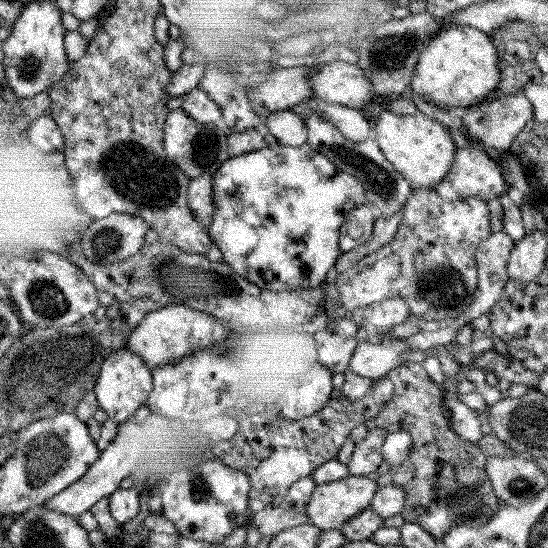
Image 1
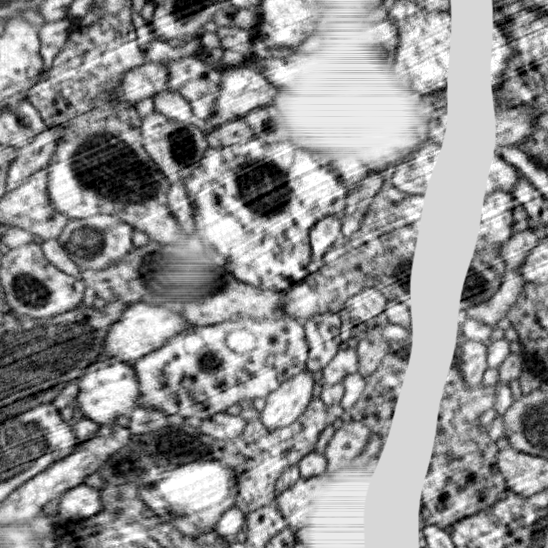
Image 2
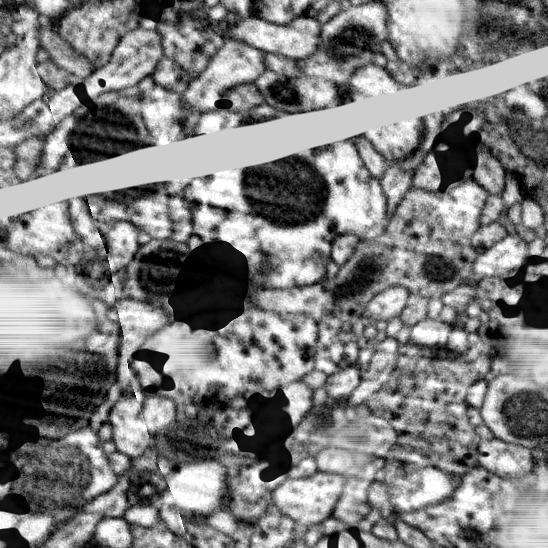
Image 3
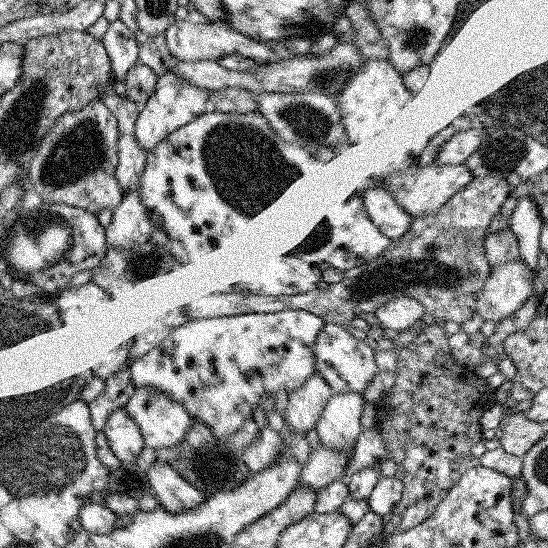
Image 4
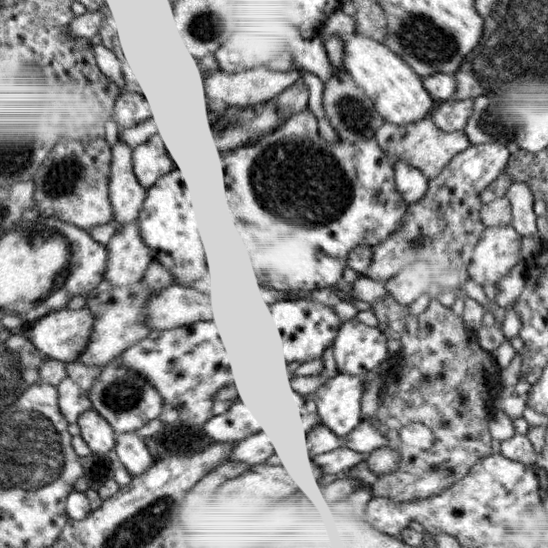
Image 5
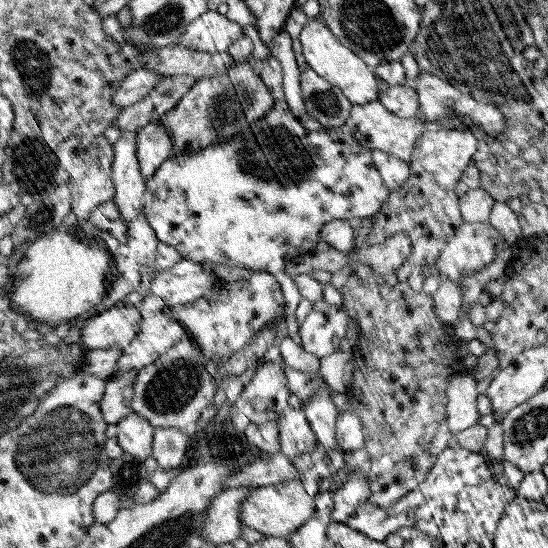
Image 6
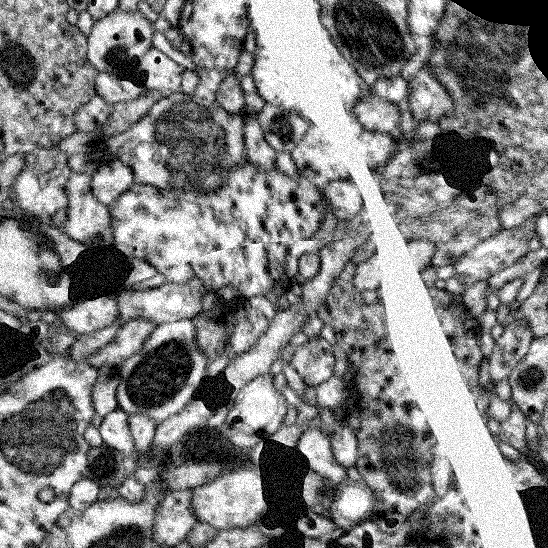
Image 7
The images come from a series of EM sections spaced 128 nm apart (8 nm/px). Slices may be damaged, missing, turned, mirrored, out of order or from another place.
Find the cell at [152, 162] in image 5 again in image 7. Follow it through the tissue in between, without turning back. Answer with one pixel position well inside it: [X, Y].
[114, 178]

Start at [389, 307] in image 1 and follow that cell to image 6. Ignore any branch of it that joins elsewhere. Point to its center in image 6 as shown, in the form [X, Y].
[386, 258]

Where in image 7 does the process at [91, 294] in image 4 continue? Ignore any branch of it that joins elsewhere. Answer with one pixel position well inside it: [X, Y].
[86, 316]

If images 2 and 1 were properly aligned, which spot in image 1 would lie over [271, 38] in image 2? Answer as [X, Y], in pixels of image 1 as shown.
[284, 39]

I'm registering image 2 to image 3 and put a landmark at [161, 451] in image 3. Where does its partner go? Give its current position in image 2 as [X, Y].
[152, 450]

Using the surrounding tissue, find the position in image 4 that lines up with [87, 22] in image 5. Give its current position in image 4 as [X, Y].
[99, 0]

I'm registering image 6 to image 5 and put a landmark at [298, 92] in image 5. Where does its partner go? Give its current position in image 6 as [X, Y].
[271, 79]

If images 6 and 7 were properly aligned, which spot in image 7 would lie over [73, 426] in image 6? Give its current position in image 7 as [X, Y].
[62, 413]

